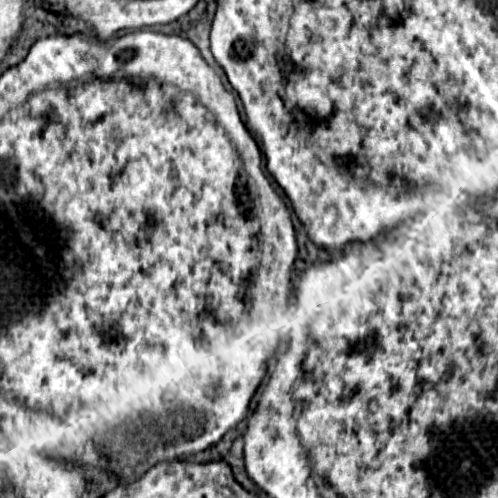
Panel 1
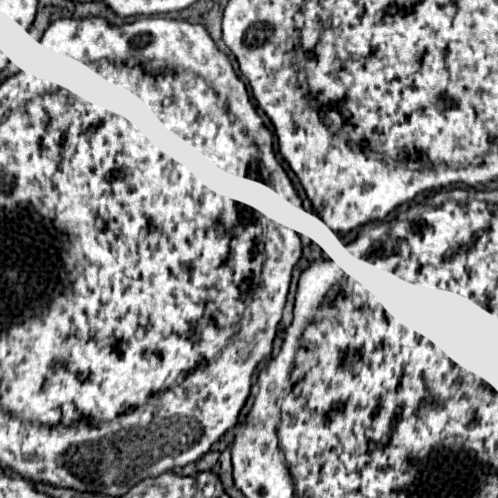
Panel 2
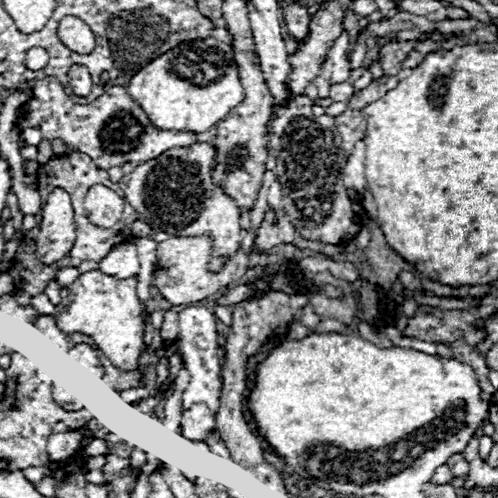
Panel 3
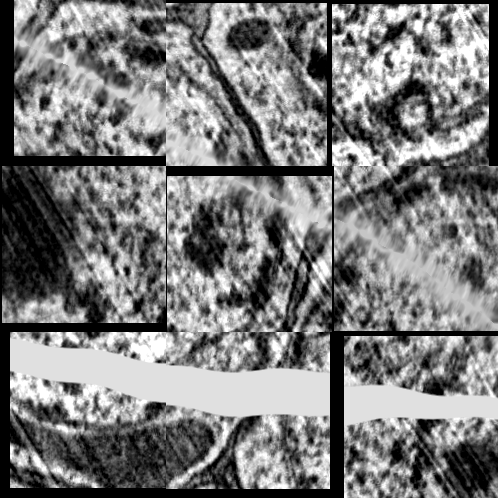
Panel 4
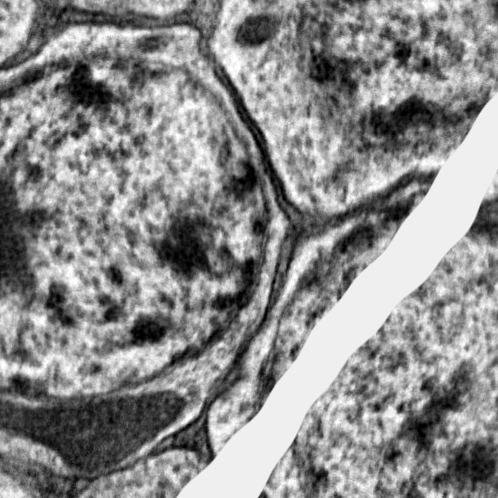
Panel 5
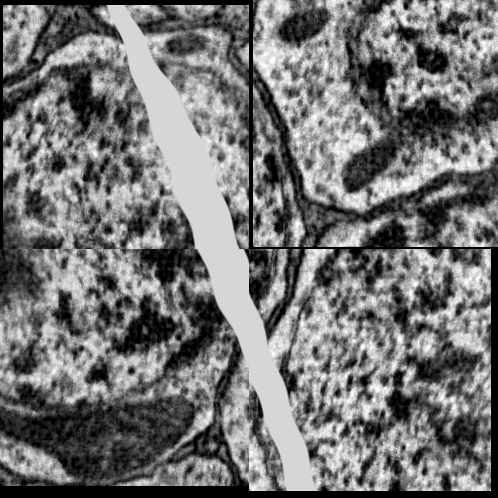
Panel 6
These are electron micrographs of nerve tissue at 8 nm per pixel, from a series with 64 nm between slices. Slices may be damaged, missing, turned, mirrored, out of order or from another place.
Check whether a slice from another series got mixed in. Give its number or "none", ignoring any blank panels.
3

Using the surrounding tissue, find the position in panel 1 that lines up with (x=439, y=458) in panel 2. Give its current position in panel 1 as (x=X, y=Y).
(x=460, y=430)

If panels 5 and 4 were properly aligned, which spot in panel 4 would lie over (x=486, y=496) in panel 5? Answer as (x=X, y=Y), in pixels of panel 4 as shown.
(x=486, y=495)

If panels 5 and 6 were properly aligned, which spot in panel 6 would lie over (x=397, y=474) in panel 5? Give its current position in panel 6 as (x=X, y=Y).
(x=382, y=449)

